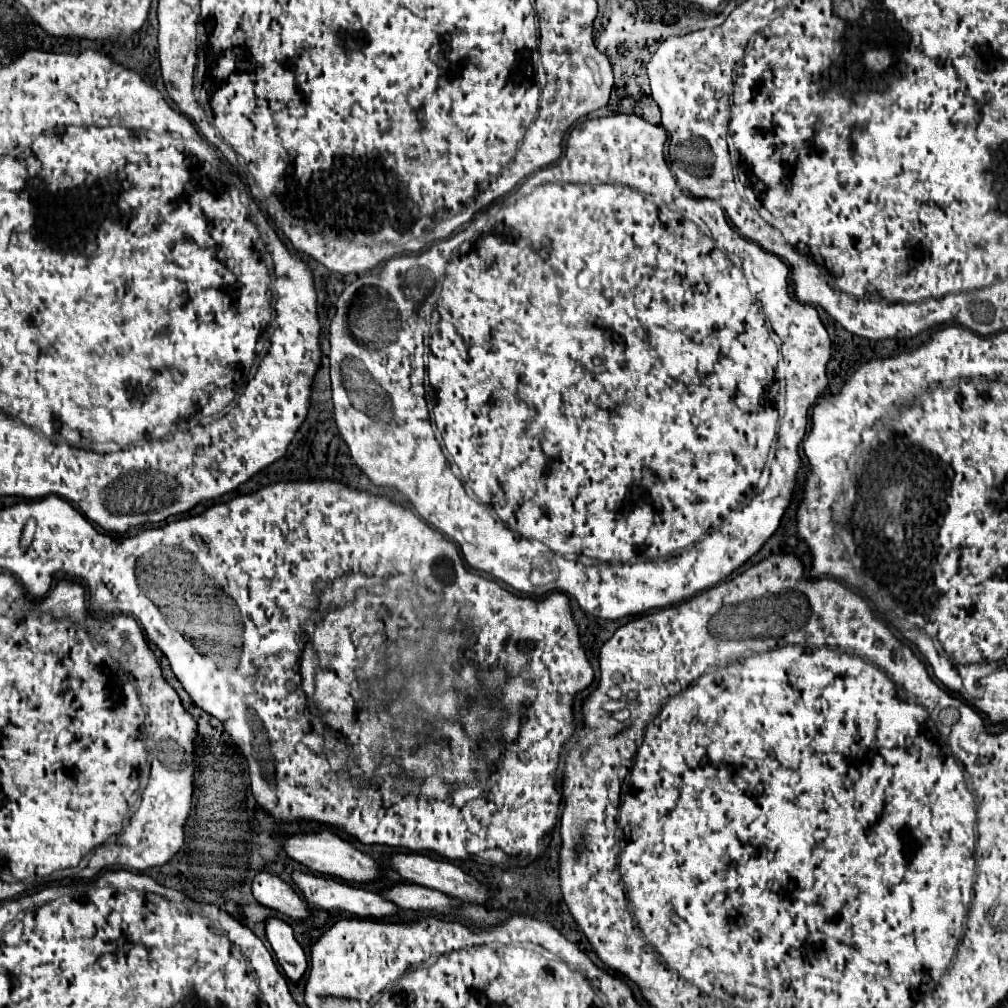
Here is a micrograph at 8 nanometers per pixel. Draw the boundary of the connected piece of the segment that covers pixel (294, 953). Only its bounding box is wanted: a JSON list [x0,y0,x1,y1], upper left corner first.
[266,918,308,982]

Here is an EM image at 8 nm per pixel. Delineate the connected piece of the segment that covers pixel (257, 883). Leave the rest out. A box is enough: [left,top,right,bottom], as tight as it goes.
[252,872,310,920]

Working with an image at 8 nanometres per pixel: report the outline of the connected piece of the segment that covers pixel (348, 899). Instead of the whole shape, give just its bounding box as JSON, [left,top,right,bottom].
[292,870,398,918]

